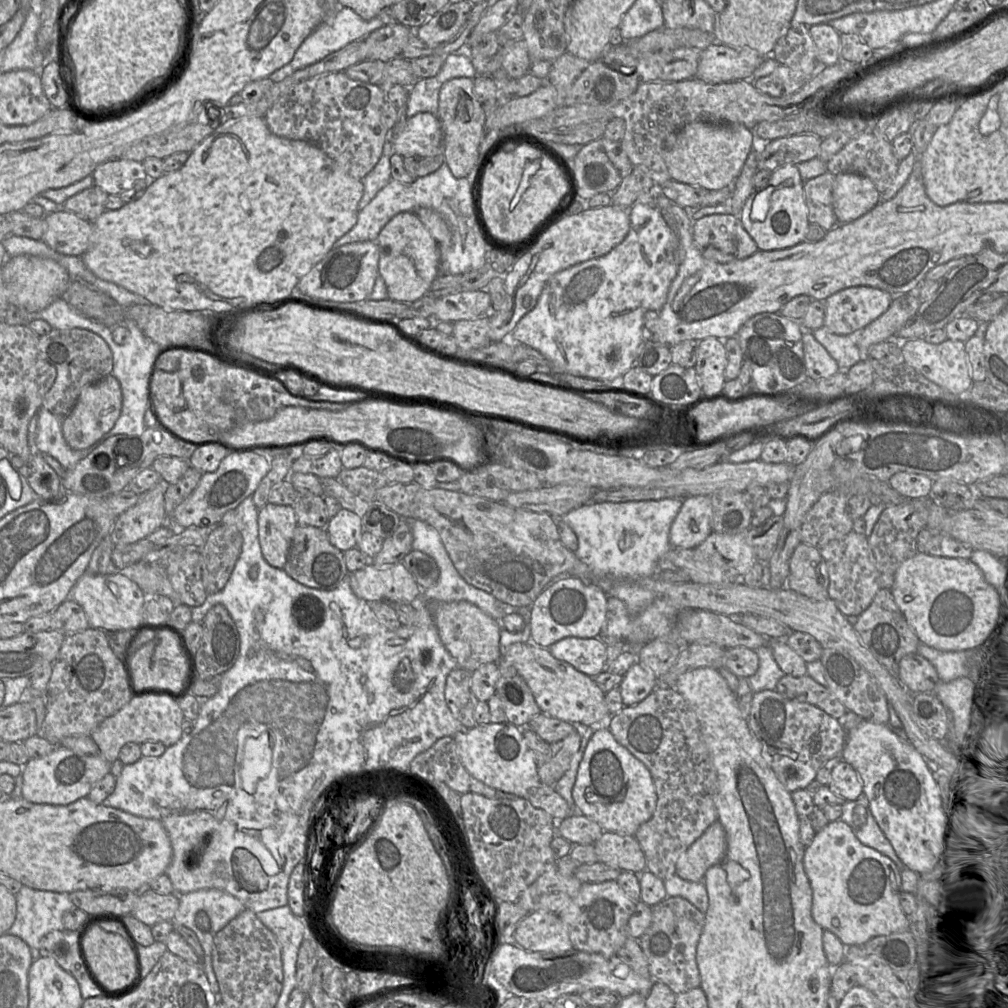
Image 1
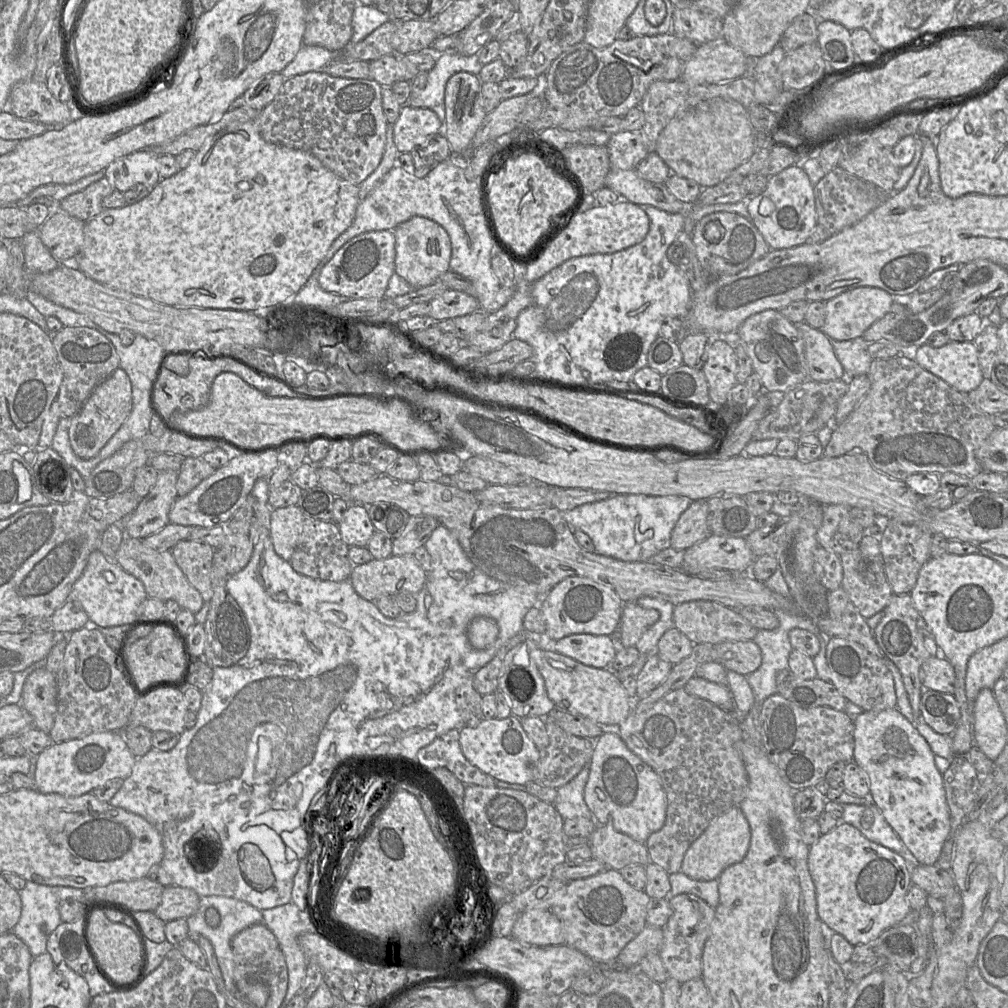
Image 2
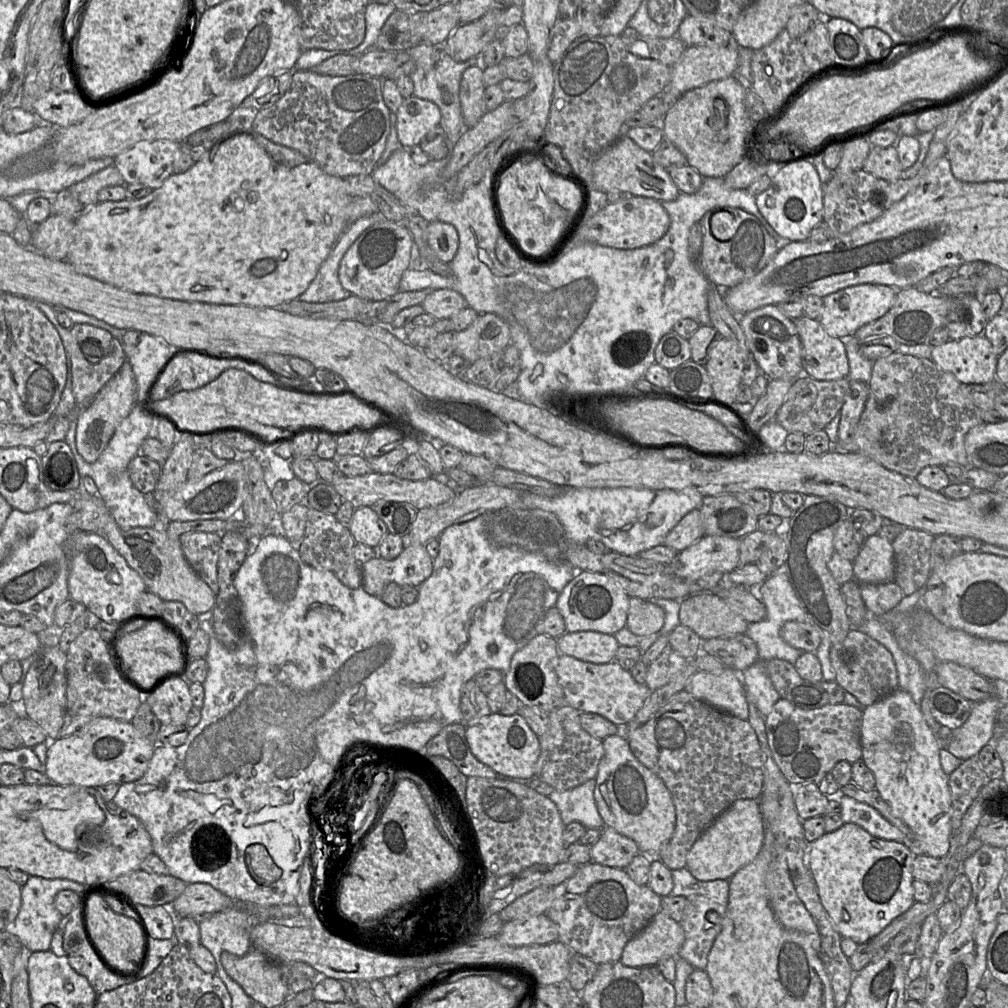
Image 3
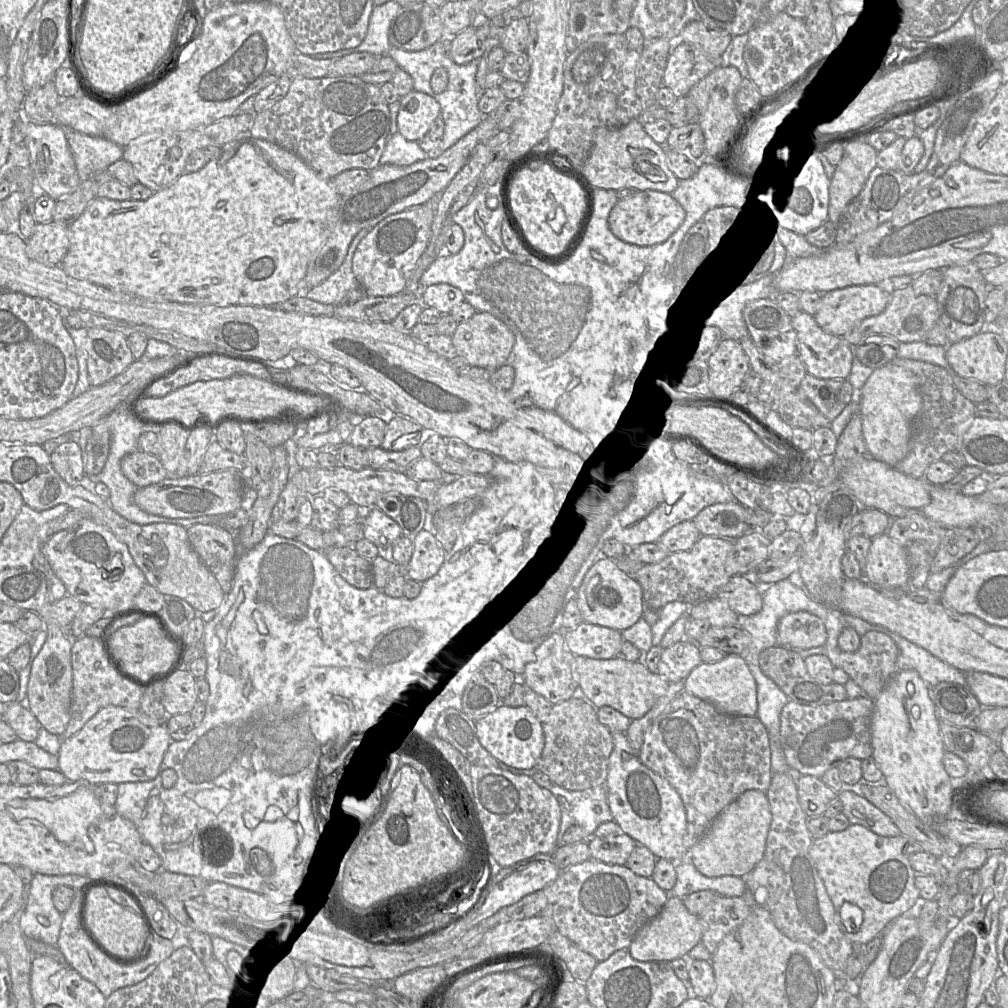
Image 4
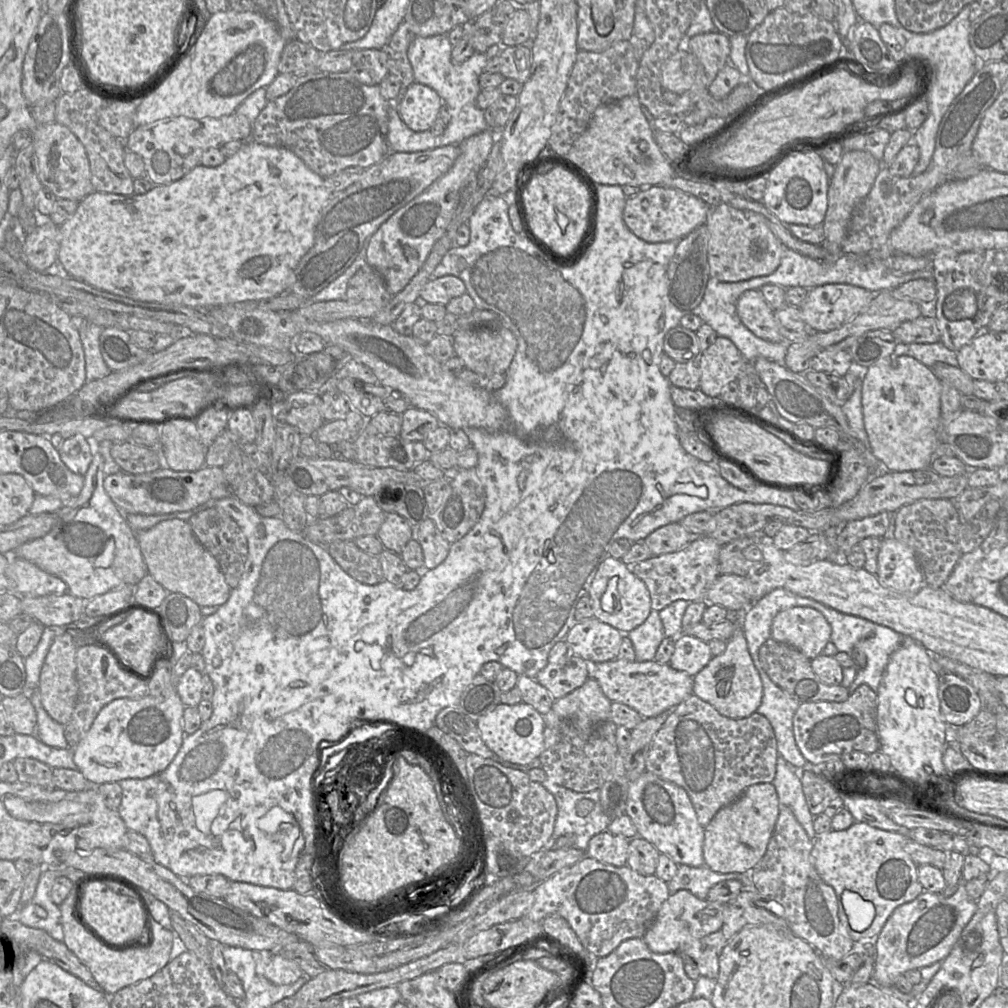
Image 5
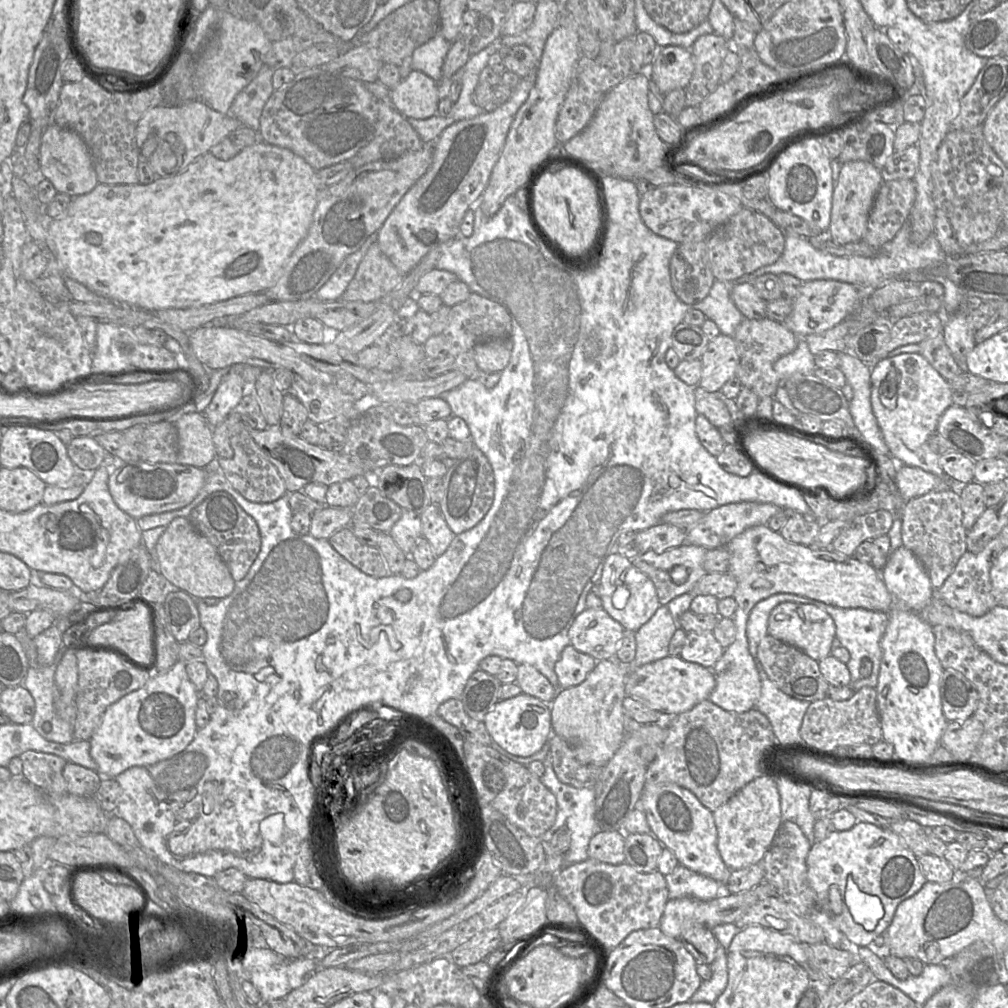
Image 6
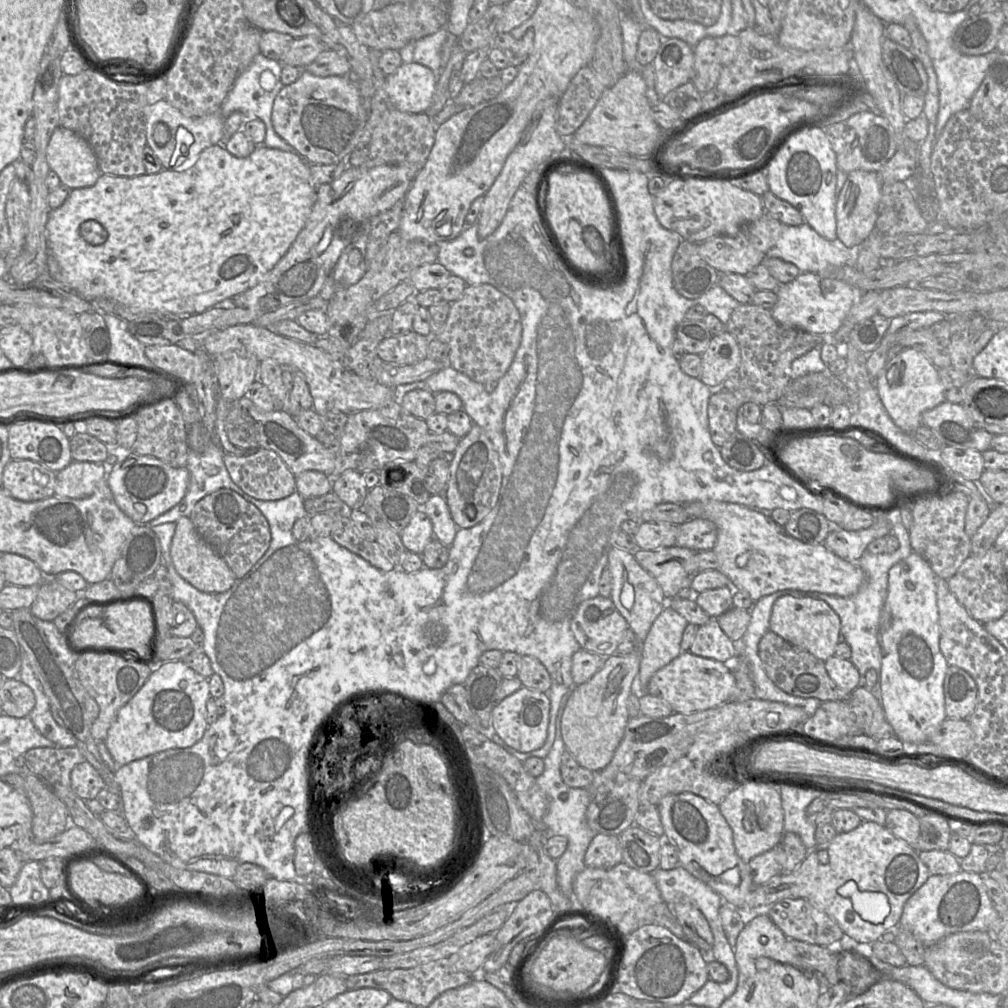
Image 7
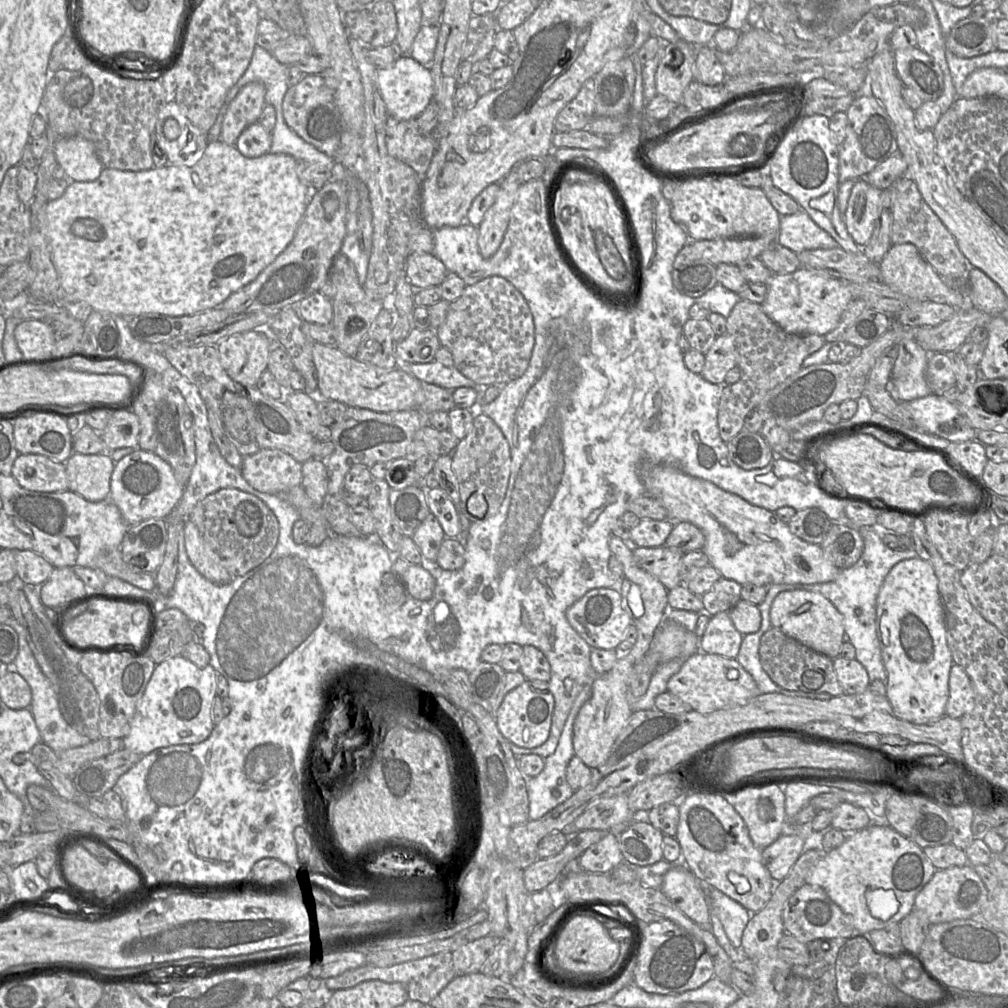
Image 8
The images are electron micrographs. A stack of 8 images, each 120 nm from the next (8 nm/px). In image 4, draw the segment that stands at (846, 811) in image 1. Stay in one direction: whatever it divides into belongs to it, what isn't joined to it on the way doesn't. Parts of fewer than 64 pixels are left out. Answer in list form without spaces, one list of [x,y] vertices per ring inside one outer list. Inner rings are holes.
[[[841,791],[837,798],[842,802],[843,813],[851,824],[862,825],[884,837],[901,835],[899,828],[884,812],[854,791]]]

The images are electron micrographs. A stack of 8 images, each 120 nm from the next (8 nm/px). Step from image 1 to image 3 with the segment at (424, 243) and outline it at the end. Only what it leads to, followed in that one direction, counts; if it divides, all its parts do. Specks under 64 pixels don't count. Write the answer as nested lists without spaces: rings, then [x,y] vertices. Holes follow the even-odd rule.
[[[430,222],[427,227],[428,244],[437,258],[450,263],[459,247],[459,236],[456,228],[444,222]]]

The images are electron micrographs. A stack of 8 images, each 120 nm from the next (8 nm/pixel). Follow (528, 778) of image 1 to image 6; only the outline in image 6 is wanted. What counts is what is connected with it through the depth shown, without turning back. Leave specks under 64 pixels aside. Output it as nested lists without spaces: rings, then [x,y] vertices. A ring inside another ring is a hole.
[[[525,693],[499,700],[485,715],[484,724],[492,739],[507,752],[528,757],[542,749],[551,734],[550,703]]]

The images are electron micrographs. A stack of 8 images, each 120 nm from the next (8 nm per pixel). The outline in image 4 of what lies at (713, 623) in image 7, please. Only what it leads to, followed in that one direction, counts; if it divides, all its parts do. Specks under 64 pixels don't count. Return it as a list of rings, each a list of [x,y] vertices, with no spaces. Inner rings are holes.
[[[689,640],[679,641],[663,650],[656,673],[665,678],[669,683],[684,682],[689,673],[701,663],[700,646]]]

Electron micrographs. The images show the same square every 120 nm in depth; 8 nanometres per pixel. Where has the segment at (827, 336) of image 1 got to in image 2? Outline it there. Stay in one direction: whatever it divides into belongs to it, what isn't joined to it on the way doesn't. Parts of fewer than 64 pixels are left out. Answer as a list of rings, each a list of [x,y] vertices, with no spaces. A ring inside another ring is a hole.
[[[857,337],[843,341],[832,340],[831,342],[847,379],[868,374],[873,358],[868,352],[866,341]]]

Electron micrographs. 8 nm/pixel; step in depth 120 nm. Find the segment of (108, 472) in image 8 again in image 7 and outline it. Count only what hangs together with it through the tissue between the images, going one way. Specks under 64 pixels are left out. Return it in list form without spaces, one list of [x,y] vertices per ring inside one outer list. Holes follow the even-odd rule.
[[[72,461],[56,473],[54,496],[73,499],[87,498],[96,485],[106,479],[103,463]]]

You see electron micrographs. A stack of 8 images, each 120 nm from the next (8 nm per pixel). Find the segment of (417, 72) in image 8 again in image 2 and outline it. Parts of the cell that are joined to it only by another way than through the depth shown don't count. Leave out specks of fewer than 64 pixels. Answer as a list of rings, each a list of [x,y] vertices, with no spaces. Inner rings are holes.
[[[408,104],[402,106],[393,125],[394,142],[399,153],[411,153],[439,133],[442,133],[442,123],[435,112]]]

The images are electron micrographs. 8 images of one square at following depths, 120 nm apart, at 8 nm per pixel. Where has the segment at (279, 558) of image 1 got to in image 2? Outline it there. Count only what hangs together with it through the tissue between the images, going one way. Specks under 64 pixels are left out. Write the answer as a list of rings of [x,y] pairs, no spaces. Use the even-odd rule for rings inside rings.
[[[294,505],[272,509],[269,532],[276,554],[289,561],[302,530],[304,516],[301,509]]]

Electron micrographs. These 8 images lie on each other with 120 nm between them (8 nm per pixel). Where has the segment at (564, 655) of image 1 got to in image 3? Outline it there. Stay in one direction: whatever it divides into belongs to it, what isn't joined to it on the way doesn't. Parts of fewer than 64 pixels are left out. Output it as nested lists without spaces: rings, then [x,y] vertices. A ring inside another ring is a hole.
[[[595,631],[566,632],[557,639],[561,654],[594,664],[612,662],[619,646],[613,635]]]

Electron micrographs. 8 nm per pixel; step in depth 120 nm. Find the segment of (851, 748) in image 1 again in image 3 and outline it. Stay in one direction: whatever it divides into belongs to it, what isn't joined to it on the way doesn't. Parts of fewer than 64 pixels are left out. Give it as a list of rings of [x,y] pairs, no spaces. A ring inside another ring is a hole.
[[[900,688],[862,711],[862,760],[875,776],[875,789],[889,804],[893,814],[900,818],[922,843],[924,854],[937,859],[944,858],[949,851],[952,837],[951,799],[948,775],[944,773],[940,763],[939,741],[926,724],[912,696]]]

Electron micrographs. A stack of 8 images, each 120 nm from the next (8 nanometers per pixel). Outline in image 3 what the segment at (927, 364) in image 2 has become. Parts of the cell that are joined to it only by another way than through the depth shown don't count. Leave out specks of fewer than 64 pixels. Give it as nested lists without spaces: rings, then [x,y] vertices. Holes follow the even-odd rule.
[[[983,334],[960,340],[950,339],[947,343],[933,347],[931,352],[931,360],[942,370],[953,374],[961,384],[986,384],[995,380],[998,357]]]

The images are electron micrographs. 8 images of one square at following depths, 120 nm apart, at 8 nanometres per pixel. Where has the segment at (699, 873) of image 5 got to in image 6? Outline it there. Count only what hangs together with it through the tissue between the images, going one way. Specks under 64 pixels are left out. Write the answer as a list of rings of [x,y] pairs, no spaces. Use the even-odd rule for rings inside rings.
[[[678,865],[672,873],[666,875],[665,880],[669,899],[692,897],[709,901],[724,892],[724,885],[683,865]]]

